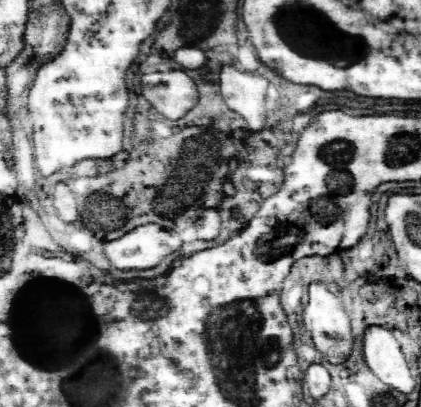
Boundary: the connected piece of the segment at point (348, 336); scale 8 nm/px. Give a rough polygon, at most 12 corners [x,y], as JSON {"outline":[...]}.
{"outline":[[320,282],[310,284],[304,328],[330,364],[352,350],[350,318]]}

